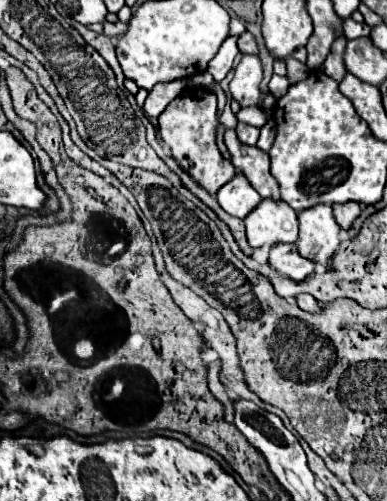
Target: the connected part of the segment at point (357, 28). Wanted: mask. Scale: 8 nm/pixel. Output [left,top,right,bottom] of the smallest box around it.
[343,17,371,40]

